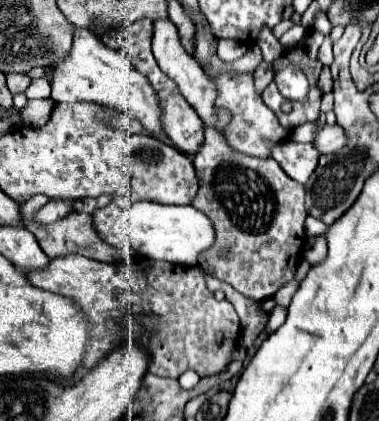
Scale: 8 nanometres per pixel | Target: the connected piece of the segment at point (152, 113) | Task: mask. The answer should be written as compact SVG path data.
M83 27L73 29L73 45L67 57L51 63L47 67L47 75L51 77L51 87L53 87L51 99L55 99L57 103L59 101L67 101L67 103L93 101L139 119L153 137L157 137L163 131L157 97L149 81L127 61L125 55L109 49L89 29L83 29Z

